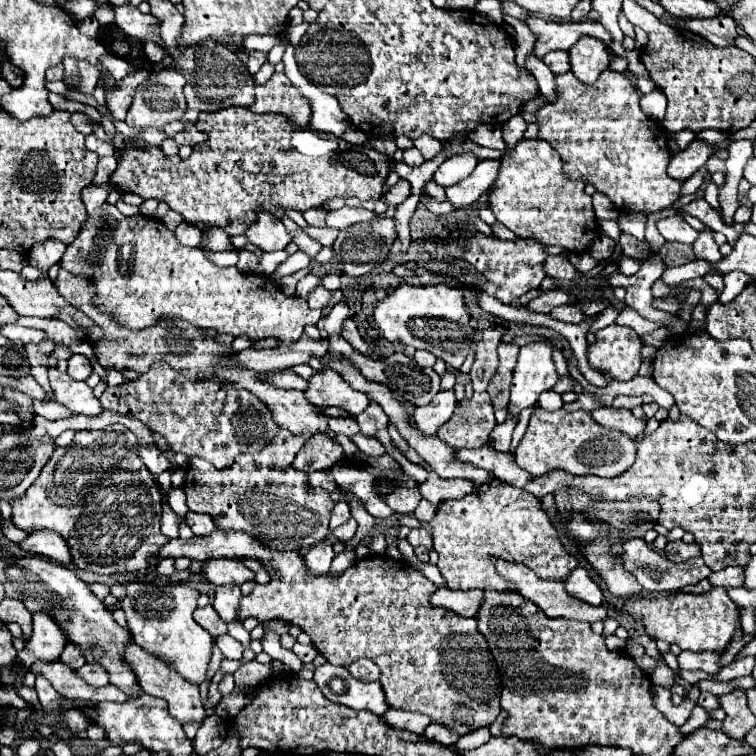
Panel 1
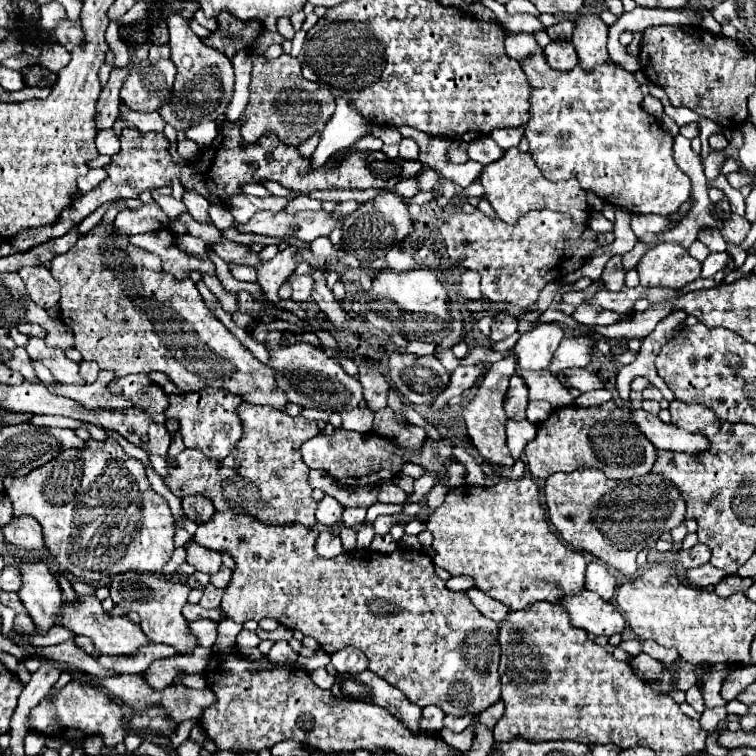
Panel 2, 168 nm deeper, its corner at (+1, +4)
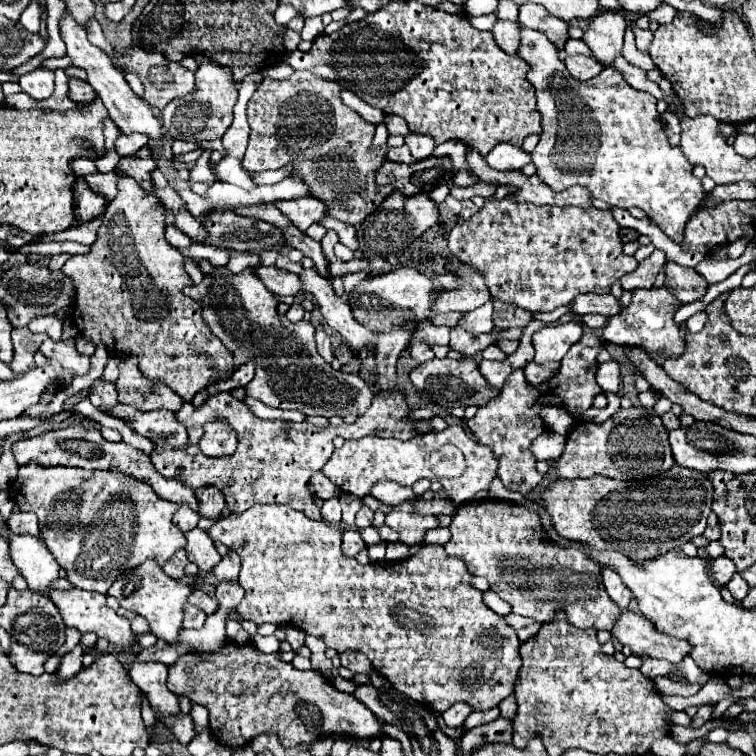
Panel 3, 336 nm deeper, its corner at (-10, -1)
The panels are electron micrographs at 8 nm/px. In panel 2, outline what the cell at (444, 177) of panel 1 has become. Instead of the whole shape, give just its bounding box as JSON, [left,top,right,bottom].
[468,136,504,166]

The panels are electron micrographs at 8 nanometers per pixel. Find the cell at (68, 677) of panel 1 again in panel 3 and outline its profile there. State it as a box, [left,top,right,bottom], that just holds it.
[159,713,195,745]

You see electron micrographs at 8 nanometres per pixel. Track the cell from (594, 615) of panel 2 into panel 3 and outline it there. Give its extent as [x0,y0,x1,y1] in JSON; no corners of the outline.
[611,609,691,663]

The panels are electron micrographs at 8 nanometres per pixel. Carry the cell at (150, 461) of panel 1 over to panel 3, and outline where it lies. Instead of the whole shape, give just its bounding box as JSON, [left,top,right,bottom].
[105,405,187,449]

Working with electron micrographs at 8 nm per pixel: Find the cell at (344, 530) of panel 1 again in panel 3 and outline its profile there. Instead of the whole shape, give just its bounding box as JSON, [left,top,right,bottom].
[355,507,373,529]

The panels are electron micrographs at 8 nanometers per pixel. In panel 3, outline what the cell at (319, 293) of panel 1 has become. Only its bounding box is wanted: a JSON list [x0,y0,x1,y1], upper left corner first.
[255,265,303,297]

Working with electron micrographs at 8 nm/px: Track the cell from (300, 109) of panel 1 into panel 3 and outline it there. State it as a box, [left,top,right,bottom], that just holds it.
[243,71,393,225]

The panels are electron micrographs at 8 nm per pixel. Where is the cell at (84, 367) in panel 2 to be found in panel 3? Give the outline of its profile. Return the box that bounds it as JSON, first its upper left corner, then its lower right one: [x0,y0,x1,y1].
[89,379,117,409]

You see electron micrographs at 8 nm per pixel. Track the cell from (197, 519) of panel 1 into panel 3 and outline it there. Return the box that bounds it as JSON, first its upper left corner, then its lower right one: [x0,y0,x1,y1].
[195,487,225,519]

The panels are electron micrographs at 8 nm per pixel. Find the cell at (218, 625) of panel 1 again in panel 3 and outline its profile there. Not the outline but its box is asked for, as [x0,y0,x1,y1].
[183,605,207,629]

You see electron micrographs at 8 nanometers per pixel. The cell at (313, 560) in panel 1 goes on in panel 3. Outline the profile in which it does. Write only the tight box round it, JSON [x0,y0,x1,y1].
[341,529,365,557]

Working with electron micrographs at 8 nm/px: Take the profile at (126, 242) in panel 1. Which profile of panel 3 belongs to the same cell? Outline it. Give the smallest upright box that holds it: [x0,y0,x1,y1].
[85,171,119,199]

